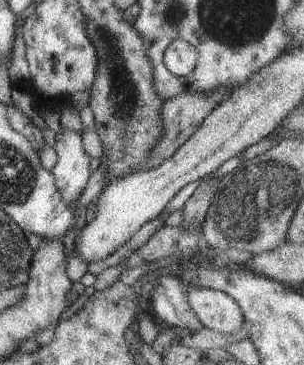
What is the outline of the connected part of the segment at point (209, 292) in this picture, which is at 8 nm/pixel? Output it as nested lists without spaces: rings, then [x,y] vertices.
[[[192,287],[188,299],[193,312],[208,329],[218,333],[236,333],[244,324],[240,304],[222,290]]]

